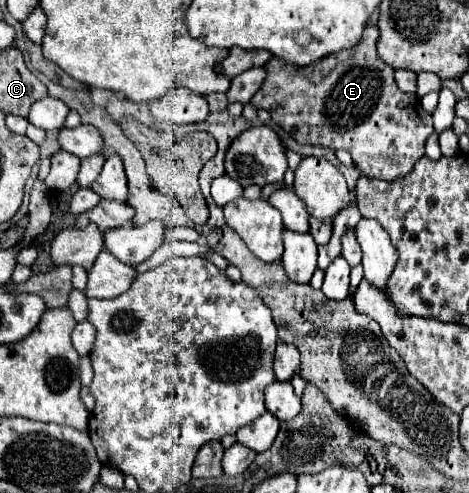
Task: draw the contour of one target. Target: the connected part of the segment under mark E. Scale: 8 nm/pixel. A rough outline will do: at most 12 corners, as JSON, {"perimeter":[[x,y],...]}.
{"perimeter":[[359,47],[265,63],[253,109],[297,143],[403,179],[431,115]]}

